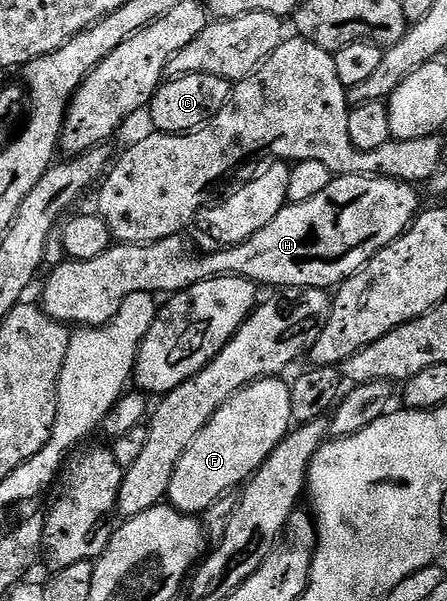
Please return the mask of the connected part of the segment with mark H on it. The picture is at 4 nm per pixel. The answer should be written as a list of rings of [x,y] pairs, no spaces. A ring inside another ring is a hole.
[[[339,176],[329,183],[327,190],[315,194],[308,202],[286,204],[259,234],[233,248],[202,254],[176,235],[154,244],[117,242],[99,258],[91,260],[66,259],[48,273],[49,281],[41,292],[39,304],[60,324],[101,328],[115,318],[131,294],[172,294],[211,278],[238,276],[258,286],[270,284],[277,288],[273,290],[333,290],[405,233],[423,208],[417,192],[414,185],[401,180]]]

